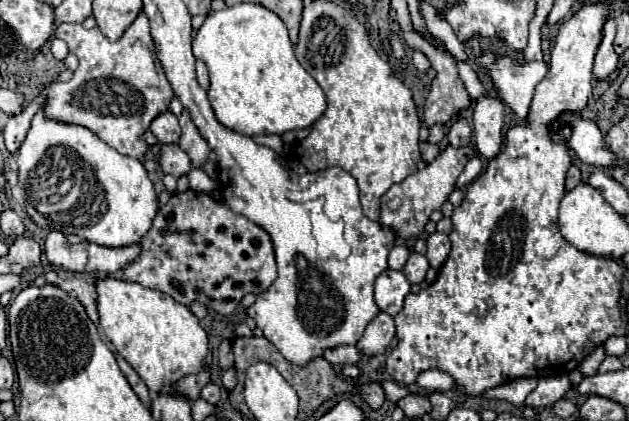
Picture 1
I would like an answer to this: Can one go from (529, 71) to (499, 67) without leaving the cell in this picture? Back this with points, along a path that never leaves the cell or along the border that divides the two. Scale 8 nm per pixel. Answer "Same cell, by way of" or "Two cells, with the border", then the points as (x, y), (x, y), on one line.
Same cell, by way of (514, 68)

